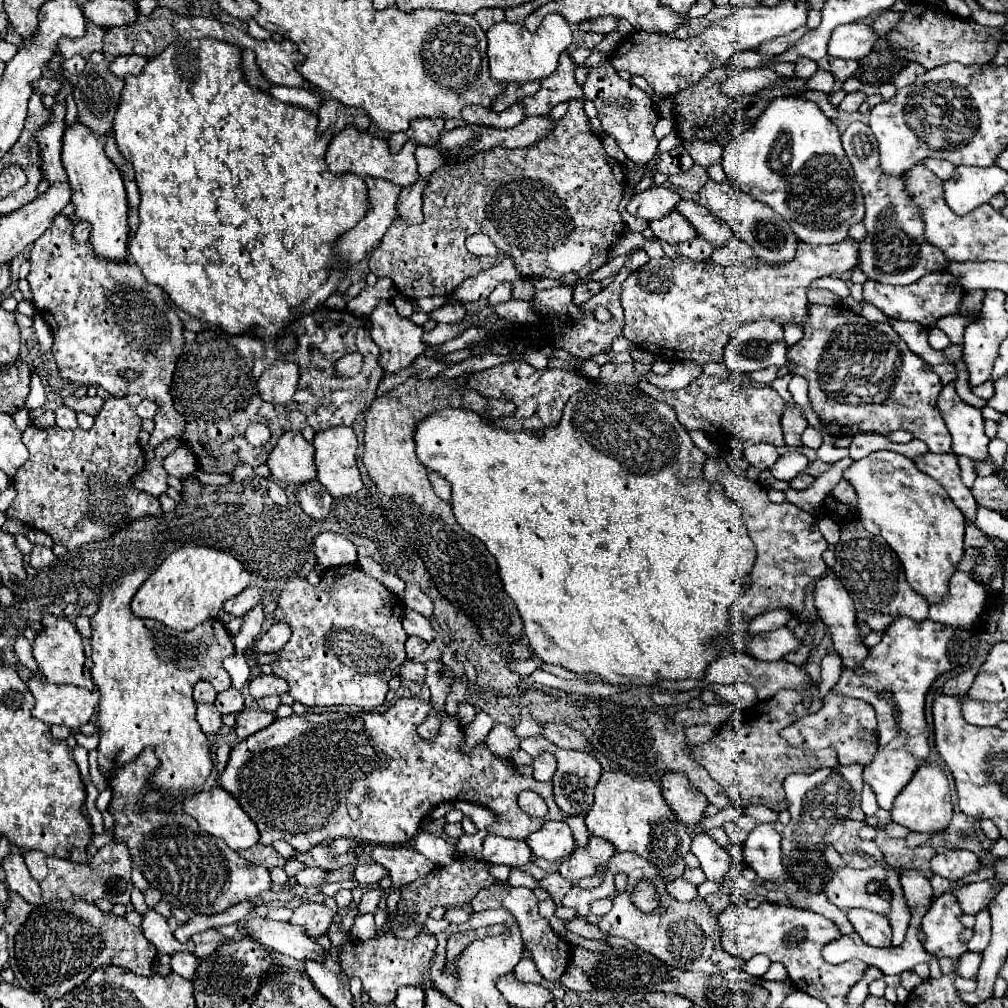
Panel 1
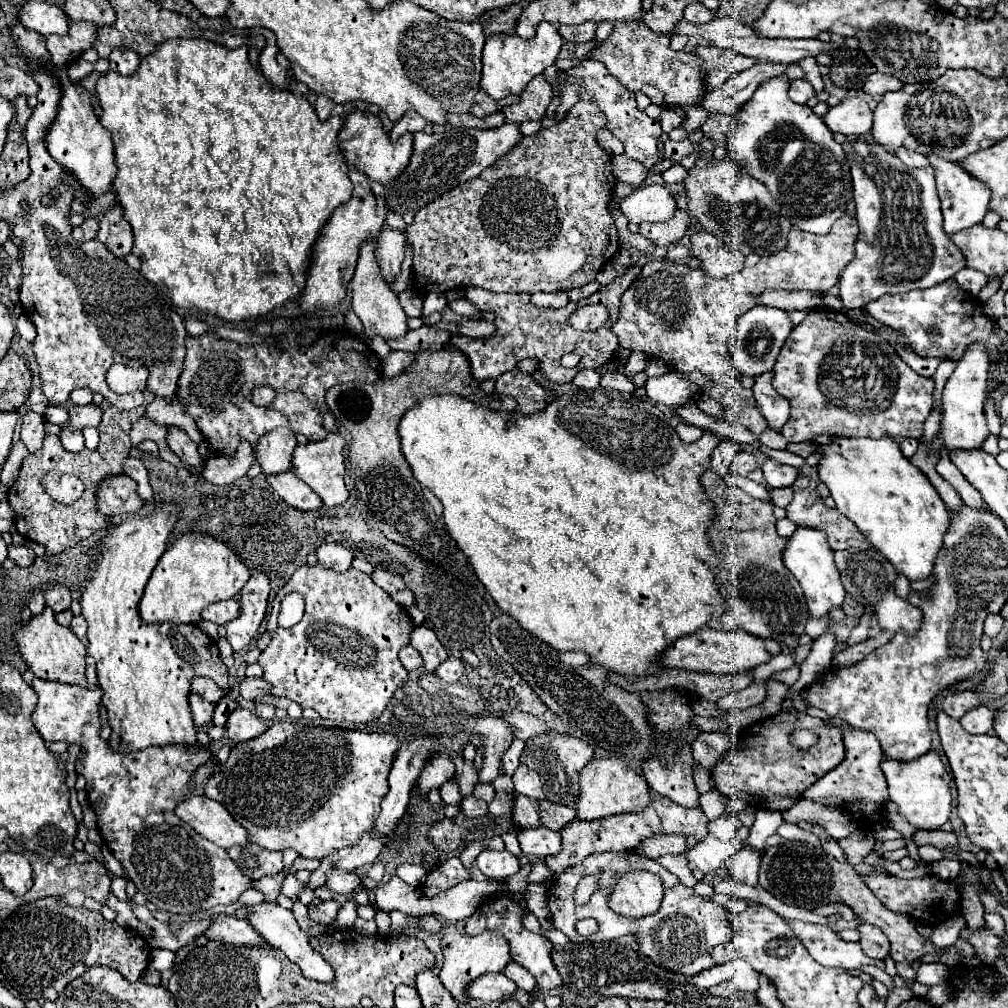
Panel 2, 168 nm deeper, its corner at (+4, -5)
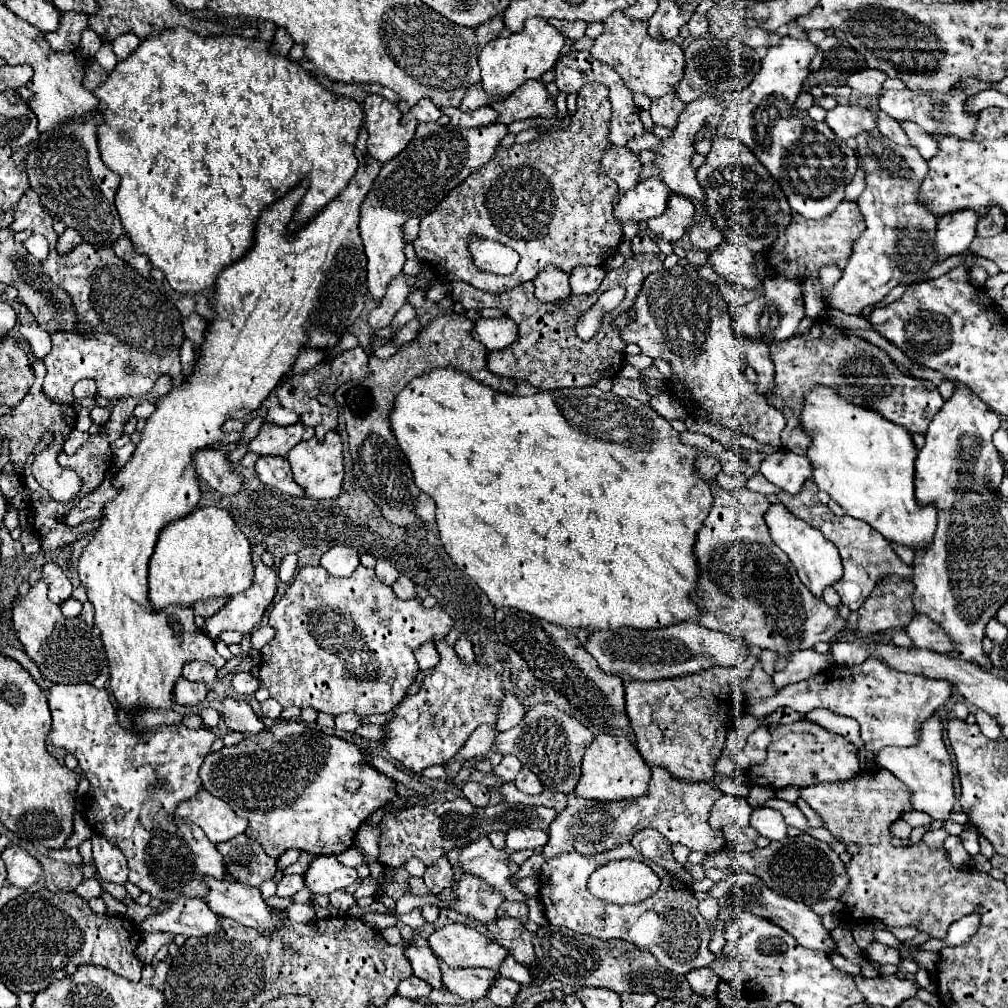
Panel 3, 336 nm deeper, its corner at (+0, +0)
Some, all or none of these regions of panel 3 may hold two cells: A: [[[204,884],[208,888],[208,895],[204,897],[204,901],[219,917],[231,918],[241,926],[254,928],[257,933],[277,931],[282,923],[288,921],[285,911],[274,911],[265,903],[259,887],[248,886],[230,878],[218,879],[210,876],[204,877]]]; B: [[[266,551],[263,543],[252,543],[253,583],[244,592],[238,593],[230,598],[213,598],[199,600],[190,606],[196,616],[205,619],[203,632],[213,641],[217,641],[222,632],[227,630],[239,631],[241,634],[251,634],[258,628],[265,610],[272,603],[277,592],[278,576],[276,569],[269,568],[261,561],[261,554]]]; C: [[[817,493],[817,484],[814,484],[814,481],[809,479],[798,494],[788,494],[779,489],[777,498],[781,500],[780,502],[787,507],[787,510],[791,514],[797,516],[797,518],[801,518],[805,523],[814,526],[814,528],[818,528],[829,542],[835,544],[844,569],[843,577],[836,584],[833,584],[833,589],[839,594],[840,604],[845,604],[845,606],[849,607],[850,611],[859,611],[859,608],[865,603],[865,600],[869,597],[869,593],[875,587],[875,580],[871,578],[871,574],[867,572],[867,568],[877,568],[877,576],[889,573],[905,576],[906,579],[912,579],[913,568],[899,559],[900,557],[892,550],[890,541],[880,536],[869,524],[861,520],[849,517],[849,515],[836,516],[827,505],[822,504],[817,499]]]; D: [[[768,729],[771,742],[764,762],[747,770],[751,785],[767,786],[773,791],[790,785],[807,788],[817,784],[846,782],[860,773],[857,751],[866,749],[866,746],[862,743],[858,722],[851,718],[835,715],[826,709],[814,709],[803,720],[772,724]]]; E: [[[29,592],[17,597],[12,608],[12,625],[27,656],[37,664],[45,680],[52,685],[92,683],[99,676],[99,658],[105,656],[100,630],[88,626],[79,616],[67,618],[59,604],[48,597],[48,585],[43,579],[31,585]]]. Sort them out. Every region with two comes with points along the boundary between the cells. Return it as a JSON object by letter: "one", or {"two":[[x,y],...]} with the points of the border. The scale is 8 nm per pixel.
{"A":"one","B":{"two":[[227,599],[215,613],[206,618]]},"C":"one","D":{"two":[[805,719],[814,721],[830,731],[842,735],[857,750]]},"E":"one"}

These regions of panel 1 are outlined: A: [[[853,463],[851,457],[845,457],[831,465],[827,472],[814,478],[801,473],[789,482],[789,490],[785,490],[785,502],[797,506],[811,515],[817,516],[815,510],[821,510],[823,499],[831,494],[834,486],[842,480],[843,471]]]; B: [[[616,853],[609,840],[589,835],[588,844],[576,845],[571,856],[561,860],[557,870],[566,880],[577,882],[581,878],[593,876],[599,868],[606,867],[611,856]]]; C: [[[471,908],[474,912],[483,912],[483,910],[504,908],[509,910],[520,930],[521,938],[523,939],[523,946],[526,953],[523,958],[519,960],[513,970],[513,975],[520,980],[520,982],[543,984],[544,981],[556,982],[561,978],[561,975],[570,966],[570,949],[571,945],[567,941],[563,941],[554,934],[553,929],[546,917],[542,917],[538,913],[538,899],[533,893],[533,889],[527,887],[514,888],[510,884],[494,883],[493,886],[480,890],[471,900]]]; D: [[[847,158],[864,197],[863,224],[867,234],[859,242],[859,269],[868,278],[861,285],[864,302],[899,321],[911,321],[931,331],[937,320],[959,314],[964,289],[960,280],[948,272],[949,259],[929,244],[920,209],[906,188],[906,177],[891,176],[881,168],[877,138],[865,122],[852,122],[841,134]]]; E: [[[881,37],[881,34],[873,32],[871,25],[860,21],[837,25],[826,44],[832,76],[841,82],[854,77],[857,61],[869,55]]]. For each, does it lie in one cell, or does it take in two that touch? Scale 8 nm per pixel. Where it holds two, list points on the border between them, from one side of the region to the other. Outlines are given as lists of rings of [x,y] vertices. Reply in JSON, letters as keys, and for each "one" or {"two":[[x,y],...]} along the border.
{"A":{"two":[[815,478],[807,487],[790,489]]},"B":"one","C":{"two":[[525,954],[532,961],[543,979]]},"D":{"two":[[947,271],[935,271],[913,283],[899,285],[885,284],[867,279]]},"E":{"two":[[829,57],[849,58],[856,61]]}}

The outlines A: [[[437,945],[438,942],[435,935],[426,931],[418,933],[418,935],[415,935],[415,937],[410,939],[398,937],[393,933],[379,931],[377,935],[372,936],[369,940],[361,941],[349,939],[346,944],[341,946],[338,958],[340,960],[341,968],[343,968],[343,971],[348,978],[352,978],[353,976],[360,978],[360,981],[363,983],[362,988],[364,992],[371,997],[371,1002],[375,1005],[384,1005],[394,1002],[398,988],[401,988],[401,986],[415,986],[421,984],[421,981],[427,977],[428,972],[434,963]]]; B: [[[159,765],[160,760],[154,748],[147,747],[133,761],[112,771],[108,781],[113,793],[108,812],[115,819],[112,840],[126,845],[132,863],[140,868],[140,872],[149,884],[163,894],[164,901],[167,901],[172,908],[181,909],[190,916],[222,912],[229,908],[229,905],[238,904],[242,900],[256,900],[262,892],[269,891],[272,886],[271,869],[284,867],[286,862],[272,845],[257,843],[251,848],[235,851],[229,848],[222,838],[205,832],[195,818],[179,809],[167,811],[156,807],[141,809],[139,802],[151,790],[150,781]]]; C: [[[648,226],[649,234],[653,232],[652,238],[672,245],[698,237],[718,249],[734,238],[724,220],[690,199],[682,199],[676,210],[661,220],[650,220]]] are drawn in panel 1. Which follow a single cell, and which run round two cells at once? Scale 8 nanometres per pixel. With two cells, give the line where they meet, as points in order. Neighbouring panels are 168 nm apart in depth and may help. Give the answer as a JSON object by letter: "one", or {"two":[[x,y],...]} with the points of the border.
{"A":"one","B":{"two":[[237,853],[251,863],[261,865],[270,870]]},"C":{"two":[[676,208],[689,222],[697,236]]}}

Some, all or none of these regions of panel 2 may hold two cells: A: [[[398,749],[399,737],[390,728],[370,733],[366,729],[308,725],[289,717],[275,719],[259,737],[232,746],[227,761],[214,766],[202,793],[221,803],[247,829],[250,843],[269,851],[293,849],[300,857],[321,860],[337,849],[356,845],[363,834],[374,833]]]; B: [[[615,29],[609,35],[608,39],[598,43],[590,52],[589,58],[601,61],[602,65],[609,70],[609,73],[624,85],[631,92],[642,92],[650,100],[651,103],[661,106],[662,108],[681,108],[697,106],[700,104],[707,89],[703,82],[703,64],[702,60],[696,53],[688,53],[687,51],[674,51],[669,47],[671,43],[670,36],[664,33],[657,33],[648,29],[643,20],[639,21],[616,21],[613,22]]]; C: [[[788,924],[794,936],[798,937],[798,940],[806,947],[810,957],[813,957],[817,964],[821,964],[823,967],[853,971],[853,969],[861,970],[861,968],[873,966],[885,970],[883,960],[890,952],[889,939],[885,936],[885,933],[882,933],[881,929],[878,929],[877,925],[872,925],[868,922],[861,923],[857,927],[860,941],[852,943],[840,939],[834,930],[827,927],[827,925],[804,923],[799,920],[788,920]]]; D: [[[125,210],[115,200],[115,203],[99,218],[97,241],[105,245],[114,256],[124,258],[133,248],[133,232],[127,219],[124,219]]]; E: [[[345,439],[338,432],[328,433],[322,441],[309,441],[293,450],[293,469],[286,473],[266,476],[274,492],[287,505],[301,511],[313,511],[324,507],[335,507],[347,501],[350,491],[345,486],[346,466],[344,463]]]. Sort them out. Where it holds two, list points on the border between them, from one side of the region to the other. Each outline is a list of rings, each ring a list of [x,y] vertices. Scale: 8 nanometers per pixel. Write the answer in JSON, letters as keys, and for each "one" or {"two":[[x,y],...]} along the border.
{"A":"one","B":"one","C":{"two":[[859,942],[860,946],[869,956],[882,960]]},"D":"one","E":{"two":[[291,471],[321,499],[322,505]]}}

